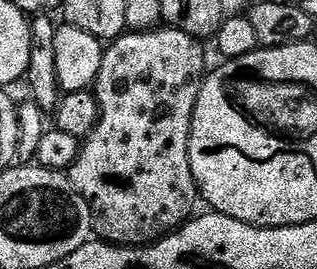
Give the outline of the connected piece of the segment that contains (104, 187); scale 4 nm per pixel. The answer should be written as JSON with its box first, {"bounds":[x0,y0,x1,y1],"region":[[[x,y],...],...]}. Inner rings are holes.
{"bounds":[67,26,206,246],"region":[[[156,26],[149,31],[126,31],[124,36],[112,41],[104,49],[95,85],[95,95],[97,98],[97,126],[91,130],[91,134],[86,136],[81,152],[75,158],[75,162],[67,173],[69,181],[73,184],[73,189],[93,209],[93,231],[104,243],[116,244],[118,246],[148,246],[155,244],[159,240],[165,239],[171,232],[177,231],[182,224],[186,223],[194,215],[193,207],[199,204],[199,193],[197,183],[191,174],[191,162],[189,161],[189,135],[191,134],[191,122],[193,121],[193,111],[195,102],[201,93],[203,77],[206,75],[205,52],[200,43],[193,39],[191,34],[187,34],[181,28],[170,28],[168,26]]]}

